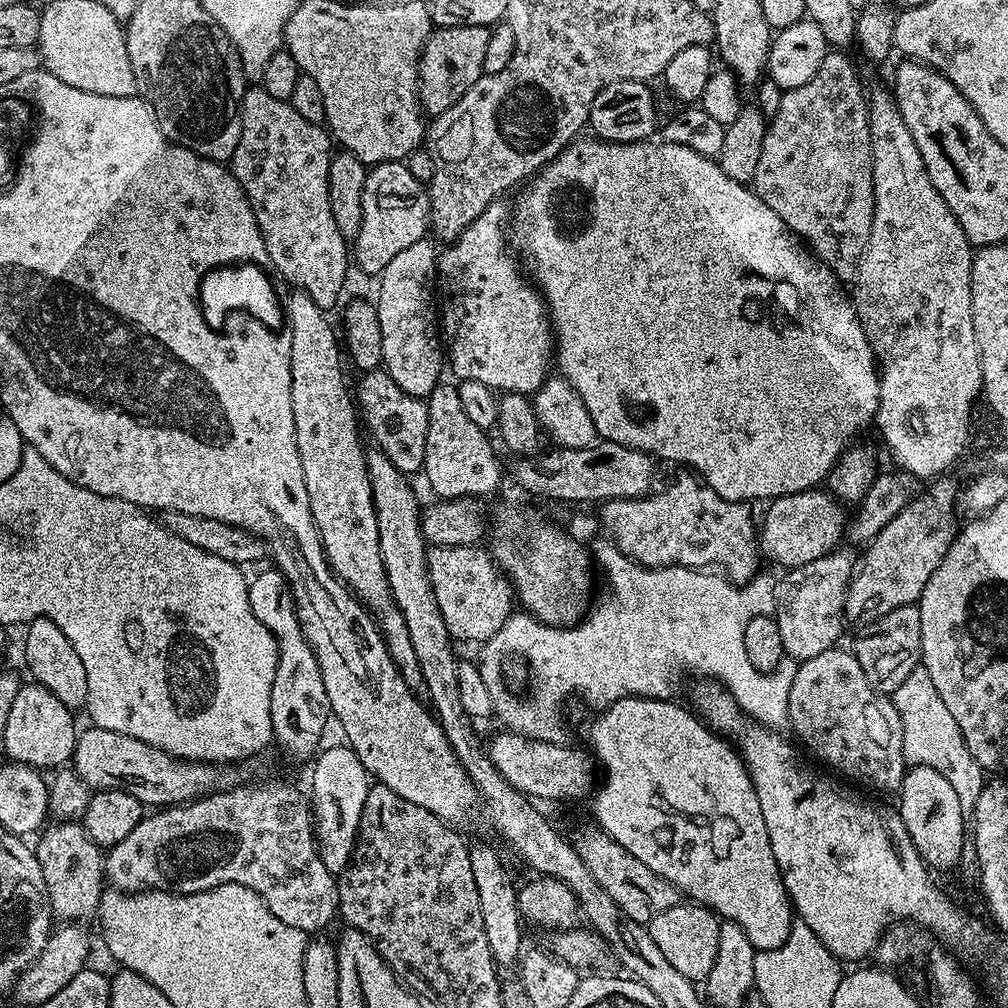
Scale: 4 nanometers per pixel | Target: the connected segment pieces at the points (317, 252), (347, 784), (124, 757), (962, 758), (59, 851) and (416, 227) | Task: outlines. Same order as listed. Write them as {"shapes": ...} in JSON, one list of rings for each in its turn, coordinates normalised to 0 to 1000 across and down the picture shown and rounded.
{"shapes":[[[[246,85],[242,88],[242,96],[238,104],[238,132],[236,133],[236,145],[232,149],[228,160],[228,170],[232,173],[232,177],[240,185],[240,188],[244,192],[244,196],[248,200],[248,204],[252,208],[252,216],[256,220],[256,228],[260,232],[260,240],[264,240],[264,252],[268,252],[268,260],[274,265],[275,275],[284,277],[290,281],[291,287],[308,292],[308,296],[312,300],[315,300],[315,304],[322,308],[329,308],[333,301],[338,301],[337,293],[341,290],[341,281],[345,278],[345,262],[347,266],[347,242],[341,237],[341,233],[335,228],[334,222],[331,220],[331,212],[327,212],[327,161],[331,154],[331,139],[328,134],[318,124],[312,121],[304,121],[304,117],[300,117],[300,113],[296,113],[296,109],[292,109],[292,105],[285,99],[277,99],[271,97],[269,93],[264,93],[261,85]]],[[[343,738],[323,742],[311,755],[313,758],[310,764],[308,797],[316,849],[329,868],[335,869],[341,864],[350,847],[359,800],[362,799],[367,781],[367,771],[358,754]]],[[[94,720],[80,725],[71,745],[70,761],[87,779],[88,783],[112,782],[133,788],[145,800],[178,800],[215,785],[218,770],[206,756],[191,756],[170,750],[137,732],[101,724]]],[[[911,661],[899,672],[899,677],[884,688],[885,699],[891,704],[891,712],[895,712],[895,744],[898,759],[914,758],[923,760],[923,764],[931,764],[938,776],[950,788],[950,797],[958,808],[966,804],[970,796],[970,788],[974,788],[978,777],[978,767],[970,760],[966,748],[958,740],[958,732],[954,732],[954,724],[950,724],[950,716],[946,716],[938,696],[927,685],[927,677],[923,677],[923,669],[916,661]]],[[[74,813],[49,816],[39,826],[38,832],[40,834],[34,837],[34,844],[38,851],[38,859],[42,859],[42,871],[46,871],[46,883],[53,910],[60,915],[83,915],[86,909],[94,910],[99,900],[99,891],[105,884],[101,842],[91,834],[89,827],[85,827],[82,816]]],[[[388,159],[387,161],[379,161],[378,163],[371,163],[365,167],[365,176],[363,177],[363,185],[359,185],[359,228],[355,228],[353,237],[351,239],[351,262],[358,266],[361,270],[366,270],[369,276],[376,275],[377,270],[383,265],[387,264],[387,259],[395,253],[398,248],[403,248],[403,244],[411,244],[411,240],[422,237],[423,231],[427,226],[427,190],[421,183],[412,175],[411,172],[405,168],[404,162]]]]}

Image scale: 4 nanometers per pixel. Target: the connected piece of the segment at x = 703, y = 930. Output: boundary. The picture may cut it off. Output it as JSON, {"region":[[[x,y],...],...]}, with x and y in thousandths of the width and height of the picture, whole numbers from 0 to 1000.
{"region":[[[676,895],[665,899],[665,903],[657,903],[653,911],[641,918],[643,926],[649,931],[653,942],[663,951],[665,958],[673,962],[688,974],[701,973],[704,962],[708,962],[708,950],[712,950],[712,923],[716,916],[704,901],[689,895]]]}

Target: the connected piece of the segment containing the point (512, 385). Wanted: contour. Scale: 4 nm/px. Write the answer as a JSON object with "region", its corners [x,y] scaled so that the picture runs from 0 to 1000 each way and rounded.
{"region":[[[500,200],[487,202],[474,212],[474,216],[470,216],[470,220],[466,220],[466,224],[462,224],[453,238],[441,245],[444,246],[441,250],[439,247],[436,251],[432,272],[435,279],[435,317],[438,322],[438,337],[442,342],[446,367],[448,365],[455,378],[474,378],[494,389],[524,393],[532,390],[545,374],[544,365],[547,366],[550,353],[550,330],[536,287],[518,269],[506,245],[505,226],[505,203],[503,206]]]}

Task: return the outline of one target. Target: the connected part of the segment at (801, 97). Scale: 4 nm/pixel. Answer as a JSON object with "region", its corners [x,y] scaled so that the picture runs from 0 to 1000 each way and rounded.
{"region":[[[822,51],[804,81],[777,92],[772,111],[763,118],[745,186],[750,194],[776,216],[782,229],[805,247],[810,257],[828,274],[845,276],[855,248],[859,248],[859,240],[863,240],[863,224],[867,220],[867,169],[859,87],[853,84],[853,75],[844,58],[837,55],[841,54]]]}

